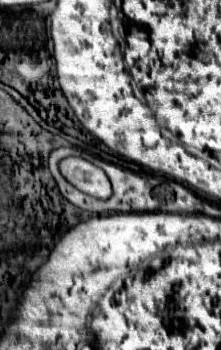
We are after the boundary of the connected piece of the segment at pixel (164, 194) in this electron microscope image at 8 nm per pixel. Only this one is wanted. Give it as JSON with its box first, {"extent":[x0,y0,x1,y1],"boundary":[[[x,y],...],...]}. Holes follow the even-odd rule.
{"extent":[48,148,204,214],"boundary":[[[58,148],[50,154],[48,158],[48,168],[60,188],[60,194],[72,202],[76,208],[82,208],[86,212],[96,212],[96,214],[104,214],[104,212],[204,212],[204,200],[198,198],[196,194],[192,194],[188,188],[180,188],[180,184],[172,182],[170,178],[164,178],[164,176],[158,176],[158,174],[138,174],[134,172],[132,168],[126,168],[118,162],[128,162],[124,158],[114,158],[114,162],[108,162],[108,160],[102,160],[100,156],[92,156],[88,152],[82,152],[82,150],[74,150],[74,148]],[[66,156],[82,156],[86,160],[90,160],[92,164],[100,166],[110,182],[112,182],[112,196],[108,200],[98,200],[98,198],[92,198],[80,190],[76,190],[72,184],[68,184],[60,170],[58,170],[58,162]]]}

